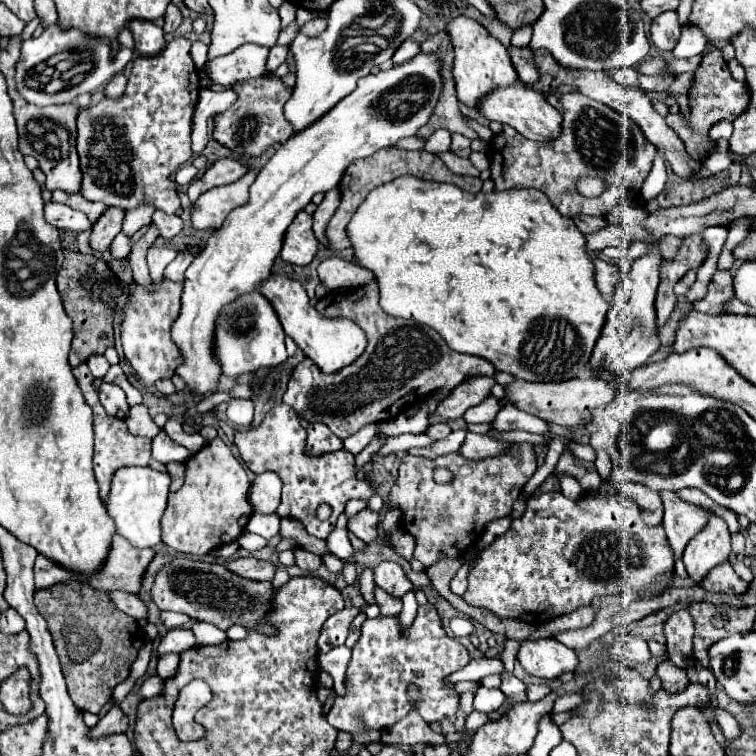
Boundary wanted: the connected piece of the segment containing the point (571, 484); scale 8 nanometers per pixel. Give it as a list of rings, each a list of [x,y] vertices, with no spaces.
[[[558,476],[558,480],[560,480],[560,486],[562,486],[562,494],[566,494],[568,498],[576,500],[576,498],[580,498],[584,494],[580,484],[572,476]]]

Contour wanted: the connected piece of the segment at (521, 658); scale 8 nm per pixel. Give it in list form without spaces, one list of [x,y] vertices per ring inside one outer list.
[[[554,638],[524,642],[518,652],[518,662],[528,674],[544,680],[554,680],[566,672],[576,672],[578,668],[576,652]]]

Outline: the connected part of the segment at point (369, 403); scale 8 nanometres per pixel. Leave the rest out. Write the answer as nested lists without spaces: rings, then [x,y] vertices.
[[[372,280],[366,286],[360,286],[358,290],[338,290],[326,294],[318,304],[316,310],[320,314],[326,314],[328,318],[348,318],[356,322],[368,336],[368,348],[366,352],[348,368],[342,368],[338,374],[322,374],[310,358],[304,358],[290,376],[288,390],[284,392],[284,402],[292,406],[300,418],[318,418],[318,422],[324,422],[338,438],[346,440],[348,436],[356,434],[362,426],[372,424],[372,422],[384,422],[390,418],[396,418],[404,408],[410,408],[418,402],[424,402],[430,394],[436,390],[454,390],[458,384],[472,376],[492,376],[496,370],[492,370],[492,364],[484,358],[470,356],[470,354],[460,354],[444,342],[442,336],[436,334],[436,330],[412,322],[412,320],[402,320],[388,316],[380,304],[378,304],[378,284]]]

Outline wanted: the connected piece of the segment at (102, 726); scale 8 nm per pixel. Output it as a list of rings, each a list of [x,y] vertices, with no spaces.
[[[112,706],[110,712],[108,712],[104,718],[100,718],[98,726],[90,728],[90,734],[92,734],[92,736],[104,736],[104,734],[126,732],[128,724],[130,724],[130,720],[128,720],[128,716],[120,710],[120,706]]]

